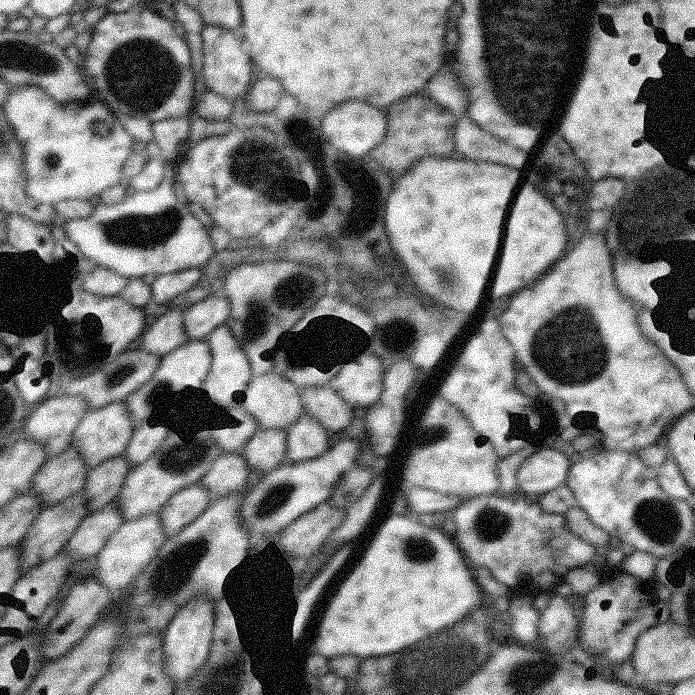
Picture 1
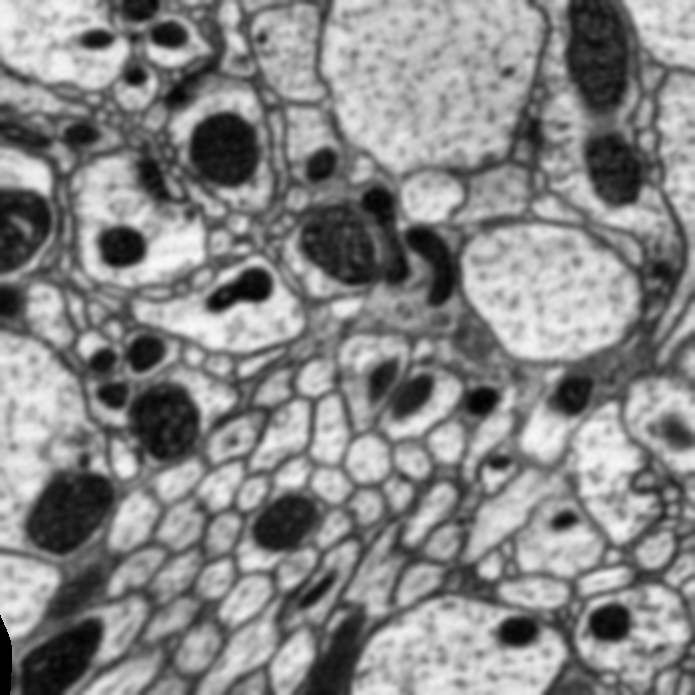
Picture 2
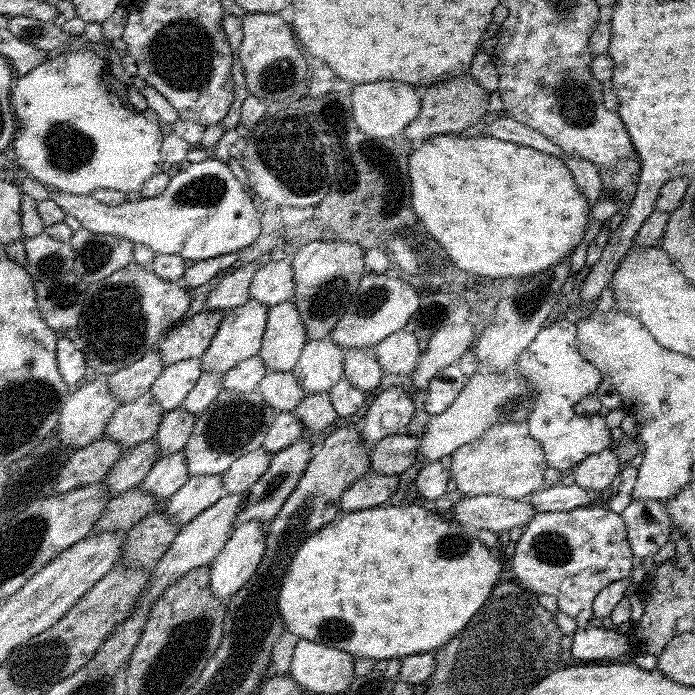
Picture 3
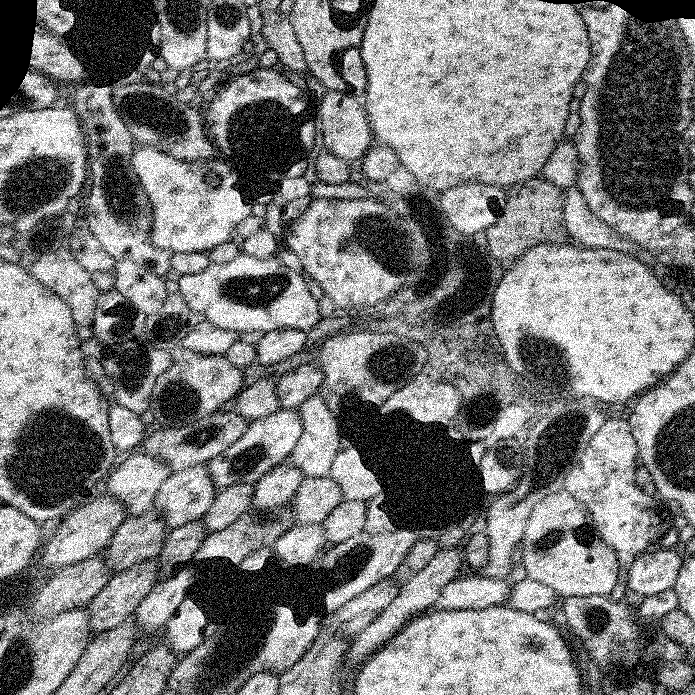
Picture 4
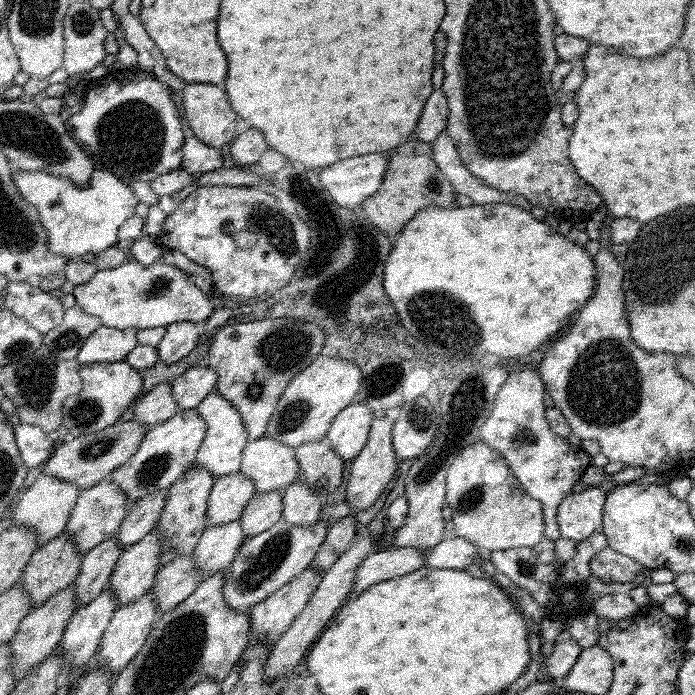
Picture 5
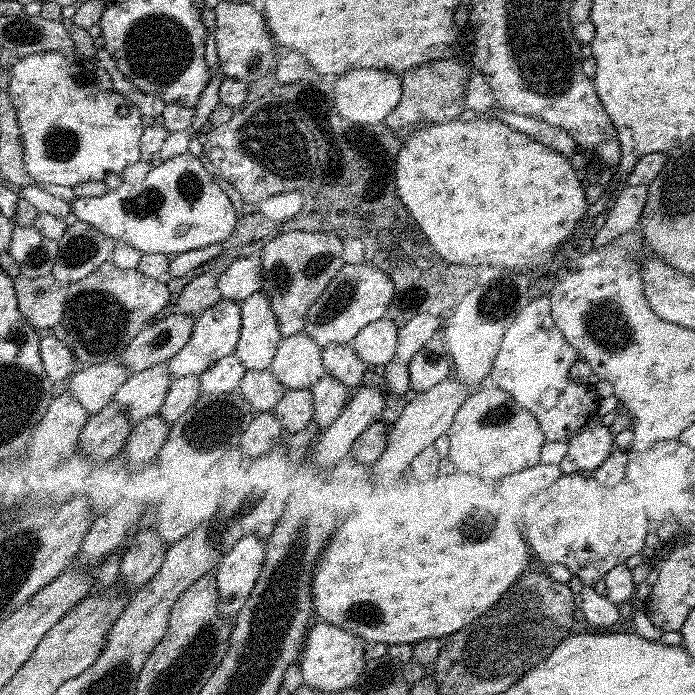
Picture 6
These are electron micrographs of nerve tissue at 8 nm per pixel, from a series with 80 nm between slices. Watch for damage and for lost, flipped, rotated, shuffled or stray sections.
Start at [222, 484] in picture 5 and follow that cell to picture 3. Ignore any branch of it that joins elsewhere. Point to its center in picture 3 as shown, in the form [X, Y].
[282, 390]

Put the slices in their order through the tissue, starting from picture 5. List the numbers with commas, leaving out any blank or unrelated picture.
5, 4, 1, 6, 2, 3

